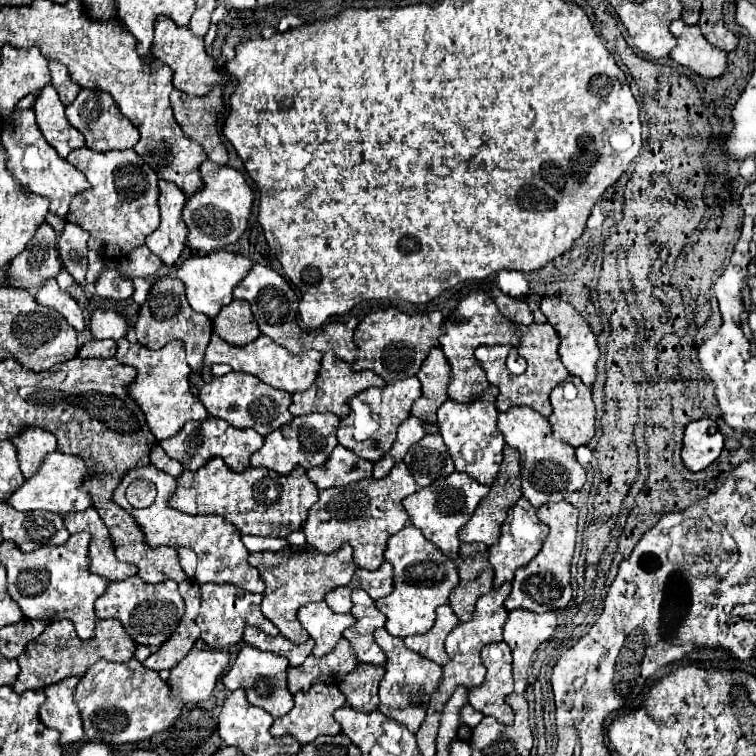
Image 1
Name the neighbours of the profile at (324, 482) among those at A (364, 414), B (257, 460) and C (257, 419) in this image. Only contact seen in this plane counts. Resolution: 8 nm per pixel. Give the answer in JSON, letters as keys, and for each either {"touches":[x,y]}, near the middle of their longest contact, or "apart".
{"A":{"touches":[355,454]},"B":{"touches":[325,461]},"C":"apart"}

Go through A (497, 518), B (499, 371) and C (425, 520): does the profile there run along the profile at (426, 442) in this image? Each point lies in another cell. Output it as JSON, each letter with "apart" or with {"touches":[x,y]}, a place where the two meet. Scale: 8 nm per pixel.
{"A":"apart","B":"apart","C":{"touches":[437,480]}}

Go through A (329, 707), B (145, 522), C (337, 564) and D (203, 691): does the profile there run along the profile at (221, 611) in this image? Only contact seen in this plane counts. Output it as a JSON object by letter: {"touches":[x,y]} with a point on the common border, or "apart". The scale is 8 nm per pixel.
{"A":"apart","B":{"touches":[234,585]},"C":{"touches":[267,617]},"D":{"touches":[215,648]}}

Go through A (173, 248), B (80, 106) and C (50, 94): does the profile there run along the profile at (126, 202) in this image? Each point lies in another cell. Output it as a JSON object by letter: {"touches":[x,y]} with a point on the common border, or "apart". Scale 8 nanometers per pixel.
{"A":{"touches":[159,211]},"B":{"touches":[107,150]},"C":{"touches":[73,150]}}

